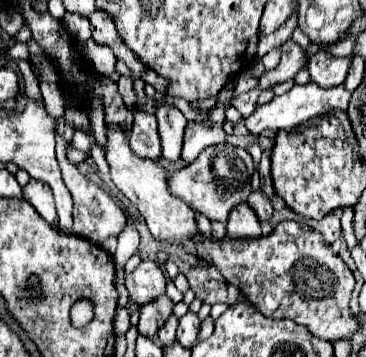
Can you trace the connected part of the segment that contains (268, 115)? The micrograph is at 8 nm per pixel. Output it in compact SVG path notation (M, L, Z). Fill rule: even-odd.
M306 83L306 85L294 85L288 93L280 95L280 97L274 97L270 103L266 105L258 105L256 111L246 119L246 127L250 129L250 133L254 135L260 135L262 131L266 129L272 129L272 131L280 131L280 129L296 129L298 125L310 121L310 119L316 119L320 115L326 115L330 111L346 111L348 109L348 101L350 101L350 93L338 85L338 87L318 87L316 83Z

